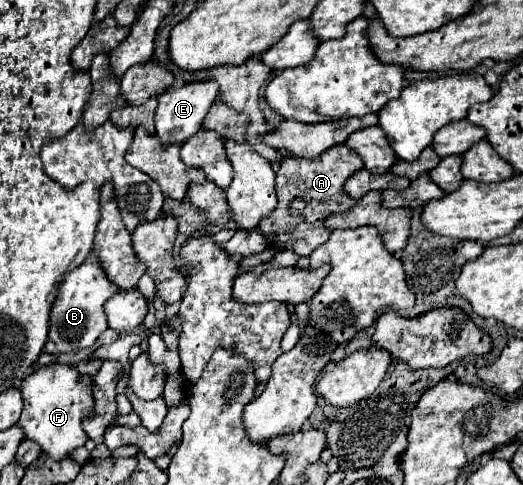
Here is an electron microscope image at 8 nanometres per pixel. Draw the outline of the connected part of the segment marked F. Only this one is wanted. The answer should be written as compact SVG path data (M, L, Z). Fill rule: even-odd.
M48 365L28 375L22 383L24 409L16 423L22 429L24 439L38 443L40 451L54 461L60 461L76 447L82 447L88 441L82 421L94 411L92 387L92 377L80 375L72 365Z

